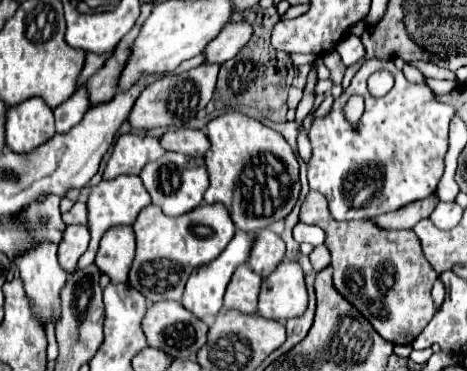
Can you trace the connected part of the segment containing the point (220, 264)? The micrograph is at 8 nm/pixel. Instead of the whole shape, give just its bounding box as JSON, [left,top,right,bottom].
[182,232,254,324]

